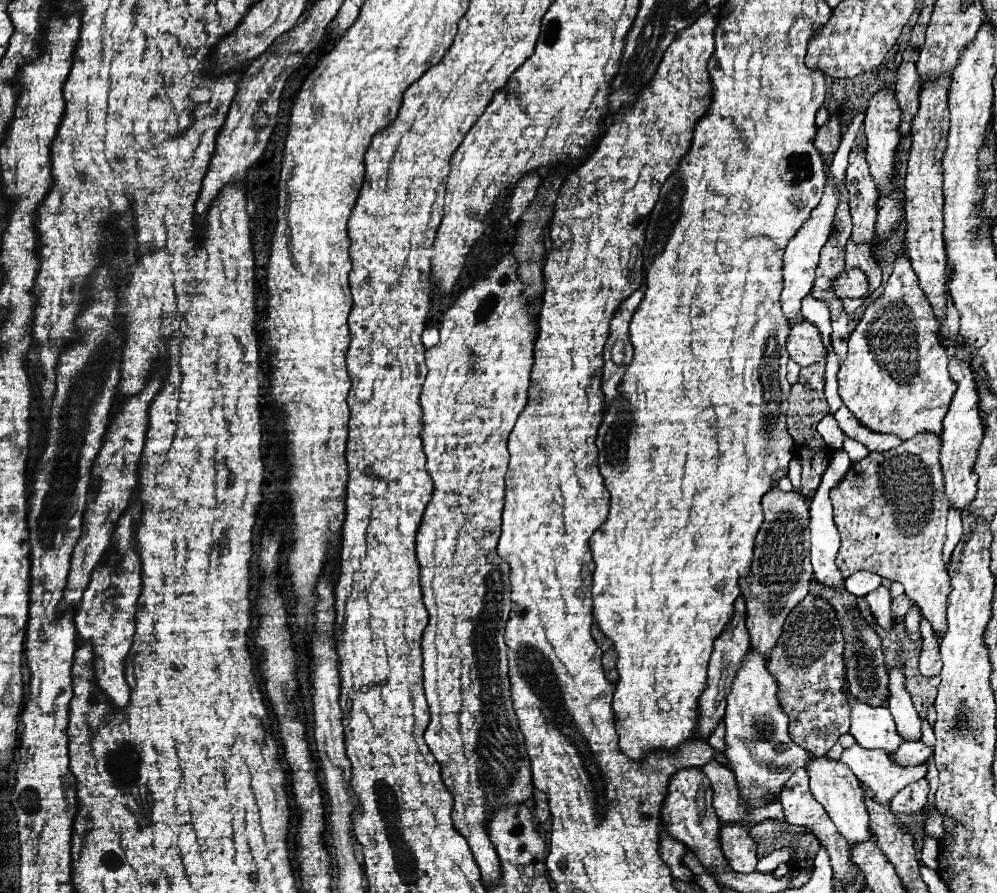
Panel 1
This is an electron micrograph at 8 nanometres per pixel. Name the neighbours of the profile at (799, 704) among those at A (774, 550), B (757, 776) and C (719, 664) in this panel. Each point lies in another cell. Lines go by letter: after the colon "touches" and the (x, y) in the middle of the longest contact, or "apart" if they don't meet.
A: touches (782, 626)
B: touches (784, 712)
C: apart

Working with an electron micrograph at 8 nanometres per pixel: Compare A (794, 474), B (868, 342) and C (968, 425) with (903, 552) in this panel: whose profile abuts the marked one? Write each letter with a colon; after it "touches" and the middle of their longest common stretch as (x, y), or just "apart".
A: apart
B: touches (921, 433)
C: touches (942, 473)

